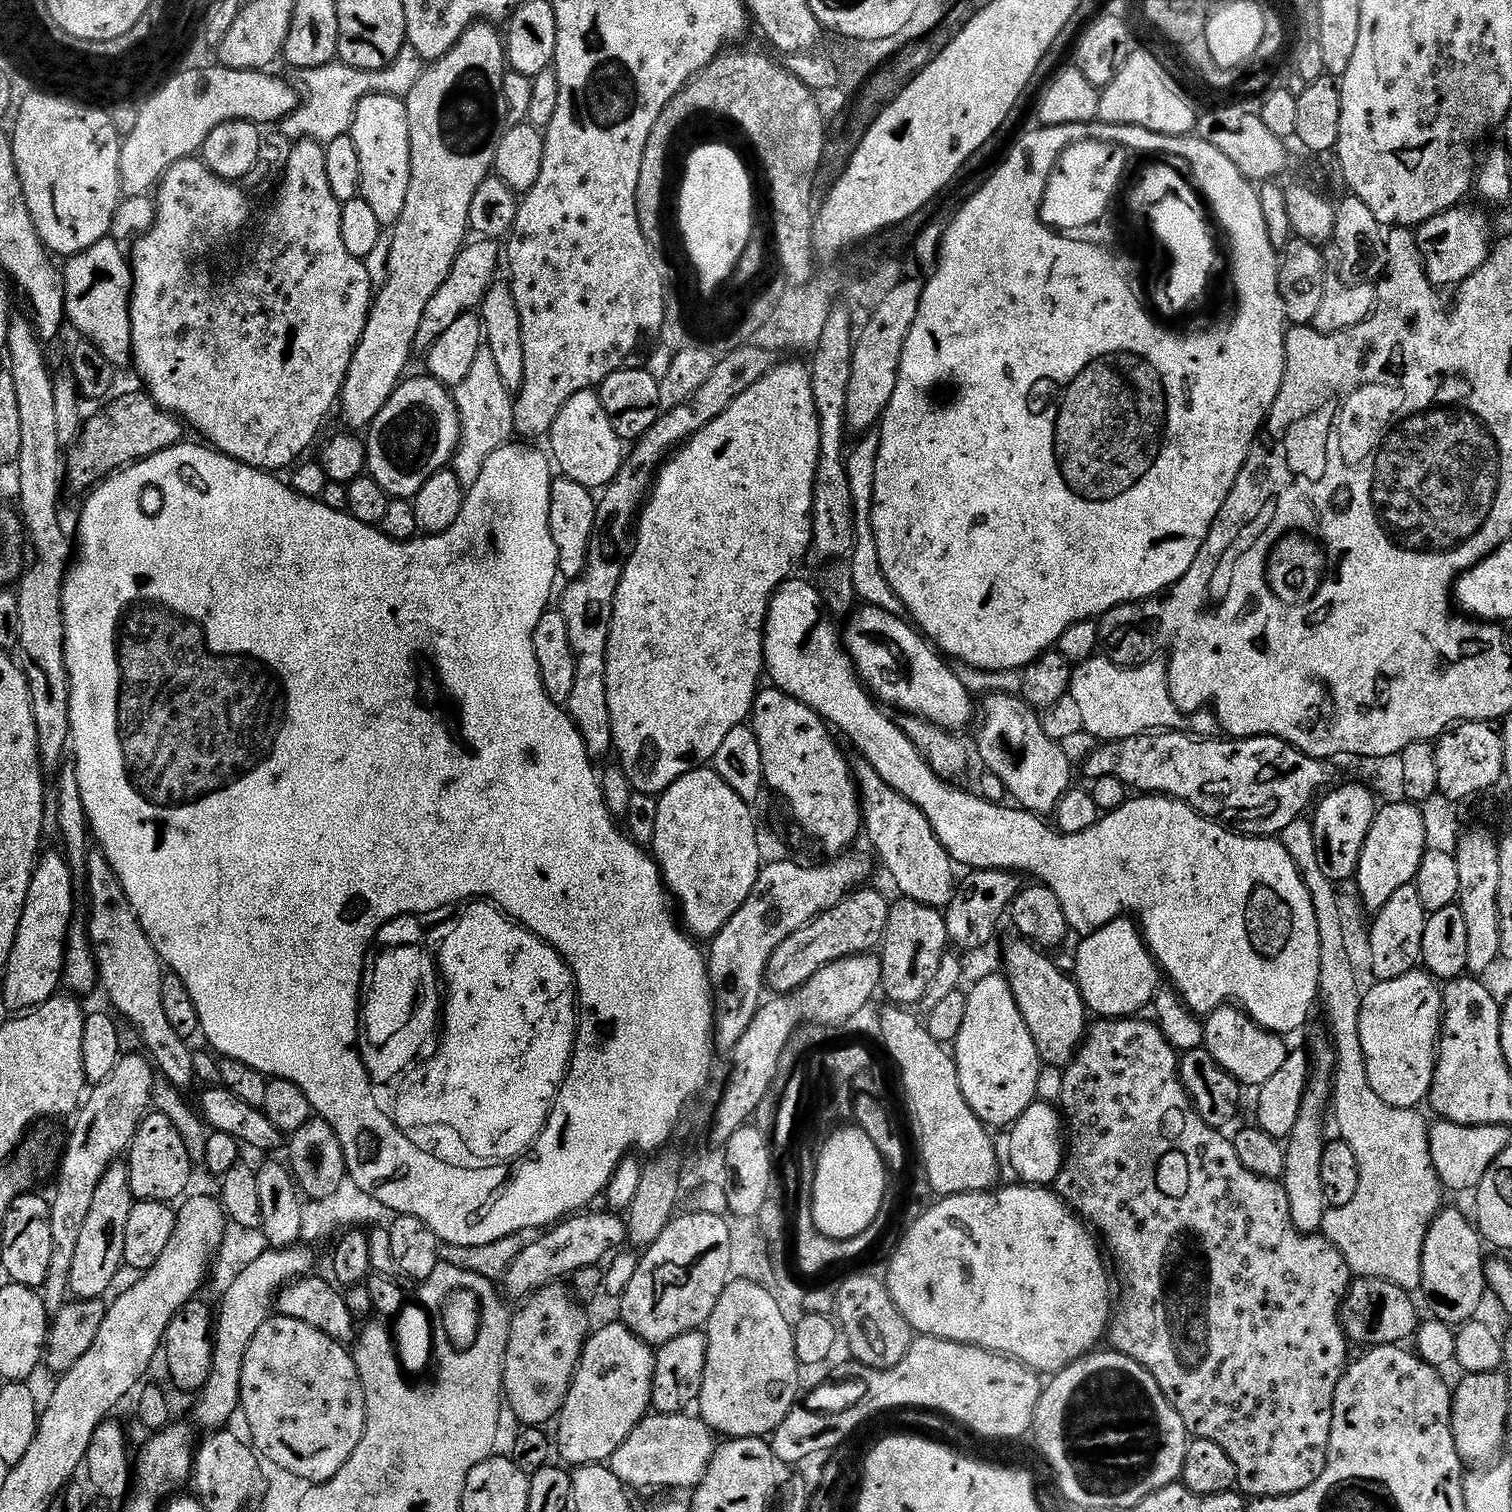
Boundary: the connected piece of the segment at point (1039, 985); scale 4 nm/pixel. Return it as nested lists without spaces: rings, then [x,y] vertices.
[[[1015,938],[1004,948],[1004,964],[1008,985],[1012,988],[1020,1013],[1036,1043],[1041,1061],[1053,1068],[1063,1069],[1071,1062],[1090,1027],[1090,1011],[1084,1004],[1079,986],[1035,943]]]

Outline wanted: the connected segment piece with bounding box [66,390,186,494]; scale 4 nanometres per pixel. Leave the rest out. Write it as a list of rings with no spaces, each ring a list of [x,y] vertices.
[[[139,391],[129,396],[117,395],[105,412],[87,417],[86,427],[66,452],[67,491],[69,488],[72,492],[87,493],[121,468],[145,460],[147,456],[158,454],[185,439],[184,421],[176,413],[161,408],[147,391]]]

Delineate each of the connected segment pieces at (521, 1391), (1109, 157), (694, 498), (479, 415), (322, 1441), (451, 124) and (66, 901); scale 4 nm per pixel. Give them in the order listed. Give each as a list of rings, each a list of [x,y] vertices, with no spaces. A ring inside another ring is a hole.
[[[563,1283],[547,1284],[523,1301],[520,1313],[513,1315],[508,1329],[508,1349],[504,1355],[504,1391],[507,1407],[512,1408],[519,1423],[524,1426],[544,1426],[547,1420],[555,1421],[576,1375],[576,1365],[589,1338],[588,1316],[583,1312],[576,1296]]]
[[[1083,138],[1067,141],[1064,147],[1060,148],[1054,167],[1046,178],[1043,198],[1038,201],[1038,208],[1042,208],[1038,210],[1038,214],[1044,218],[1044,226],[1060,234],[1070,234],[1086,223],[1088,218],[1096,216],[1096,212],[1100,216],[1110,202],[1126,156],[1128,142],[1111,144],[1108,140],[1083,140]]]
[[[777,363],[771,372],[767,372],[765,376],[754,386],[750,386],[750,390],[746,390],[740,397],[730,405],[719,416],[714,418],[714,422],[710,422],[702,430],[698,430],[696,434],[691,436],[689,440],[684,441],[679,448],[675,449],[665,459],[660,466],[660,471],[654,477],[654,483],[638,513],[638,519],[634,524],[634,543],[631,545],[630,553],[632,557],[623,561],[624,569],[622,570],[622,578],[618,582],[618,590],[614,594],[614,610],[612,611],[612,625],[610,626],[610,634],[608,635],[608,653],[606,654],[606,702],[610,706],[610,718],[612,719],[612,743],[614,745],[615,755],[620,755],[618,764],[623,768],[625,774],[633,789],[637,793],[653,792],[659,794],[665,792],[671,784],[678,778],[682,778],[686,773],[691,772],[693,768],[707,765],[709,762],[715,761],[718,754],[718,746],[722,746],[722,742],[726,739],[726,734],[730,734],[730,730],[734,730],[739,724],[745,723],[751,717],[752,703],[756,700],[757,692],[761,691],[760,676],[765,675],[764,666],[764,624],[768,620],[768,604],[772,600],[772,596],[776,593],[777,588],[793,575],[792,572],[796,568],[796,563],[805,555],[809,555],[812,546],[812,499],[814,498],[814,490],[816,489],[816,471],[818,470],[818,462],[820,461],[820,423],[818,422],[818,414],[814,406],[814,390],[812,389],[812,374],[807,367],[804,368],[800,364],[780,364]]]
[[[484,346],[478,358],[474,358],[474,366],[470,366],[470,374],[460,384],[455,385],[454,399],[460,415],[460,444],[452,458],[451,471],[456,473],[458,482],[470,489],[478,482],[482,470],[487,468],[490,454],[501,451],[504,445],[513,439],[514,426],[513,393],[502,382],[502,374],[498,374],[498,365],[494,362],[494,354]]]
[[[279,1314],[269,1316],[262,1330],[254,1334],[250,1350],[246,1350],[240,1408],[252,1431],[255,1447],[270,1454],[279,1466],[292,1474],[308,1479],[312,1486],[325,1484],[342,1470],[342,1466],[346,1466],[350,1454],[354,1454],[358,1442],[362,1442],[366,1422],[364,1387],[360,1385],[360,1375],[352,1361],[351,1351],[341,1341],[332,1340],[314,1326]]]
[[[492,22],[470,25],[445,56],[423,69],[406,95],[410,122],[410,190],[406,190],[406,206],[402,206],[402,214],[390,232],[388,277],[375,293],[372,308],[368,311],[366,330],[360,345],[354,350],[348,377],[340,392],[338,408],[344,411],[344,420],[349,424],[345,425],[349,429],[367,429],[405,379],[404,371],[416,348],[422,314],[426,314],[426,305],[434,294],[438,294],[442,282],[450,278],[450,270],[466,243],[464,235],[470,232],[470,202],[474,202],[474,193],[496,163],[498,142],[505,123],[502,82],[506,71],[504,41],[501,33],[496,33],[496,28],[497,25]]]
[[[59,851],[47,852],[39,857],[32,870],[30,890],[8,959],[8,969],[2,973],[4,1000],[16,1008],[12,1010],[31,1010],[46,1003],[51,996],[57,995],[64,975],[64,945],[68,942],[68,930],[74,923],[74,881],[67,859]]]

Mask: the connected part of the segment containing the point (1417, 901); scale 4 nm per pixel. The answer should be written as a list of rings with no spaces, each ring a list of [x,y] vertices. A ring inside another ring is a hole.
[[[1415,883],[1402,886],[1375,913],[1376,921],[1372,924],[1372,933],[1368,936],[1368,952],[1372,955],[1372,972],[1377,981],[1390,978],[1402,978],[1402,974],[1417,971],[1421,963],[1422,934],[1426,930],[1426,922],[1430,913],[1422,906],[1422,898],[1418,898]]]

